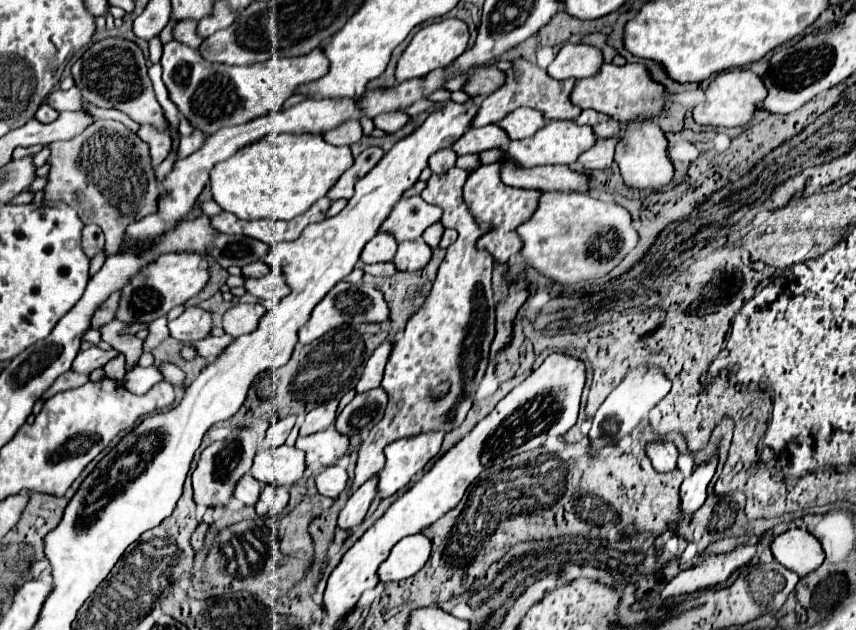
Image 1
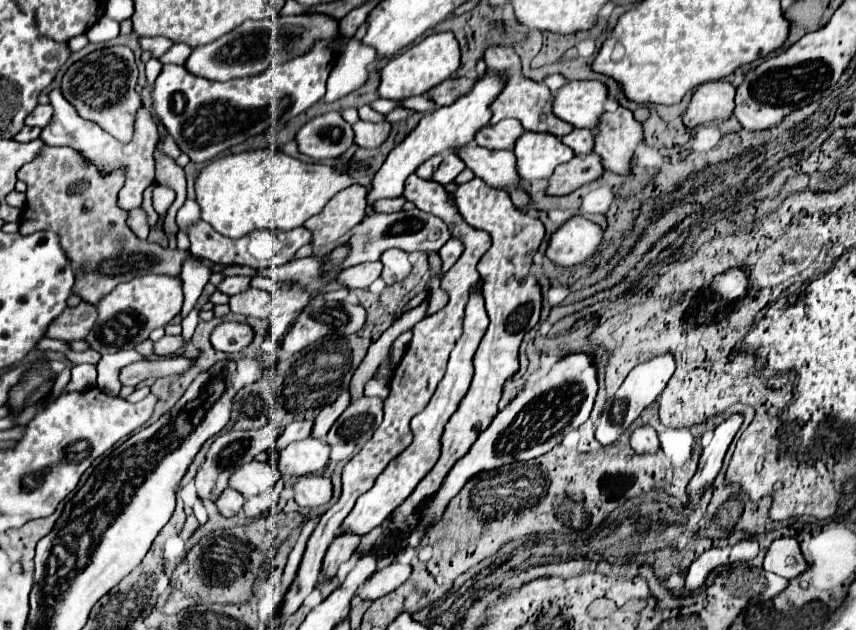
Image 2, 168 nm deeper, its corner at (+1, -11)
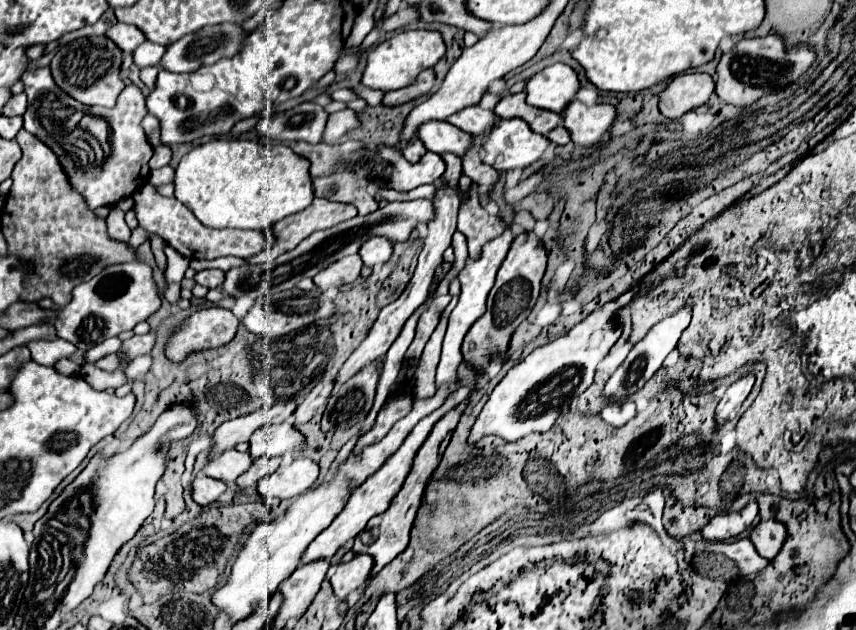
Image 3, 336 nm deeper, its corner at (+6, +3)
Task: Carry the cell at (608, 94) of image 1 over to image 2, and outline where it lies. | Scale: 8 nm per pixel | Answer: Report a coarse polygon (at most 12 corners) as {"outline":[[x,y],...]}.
{"outline":[[572,80],[554,92],[552,114],[592,130],[604,112],[600,80]]}

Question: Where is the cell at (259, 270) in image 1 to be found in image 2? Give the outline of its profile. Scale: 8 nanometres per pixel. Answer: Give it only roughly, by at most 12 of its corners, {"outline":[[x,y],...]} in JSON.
{"outline":[[250,276],[224,278],[216,290],[234,296],[248,290]]}

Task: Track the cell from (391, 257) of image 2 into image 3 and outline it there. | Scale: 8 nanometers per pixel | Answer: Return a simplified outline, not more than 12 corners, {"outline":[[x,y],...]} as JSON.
{"outline":[[385,238],[361,246],[365,266],[379,268],[393,256],[393,244]]}

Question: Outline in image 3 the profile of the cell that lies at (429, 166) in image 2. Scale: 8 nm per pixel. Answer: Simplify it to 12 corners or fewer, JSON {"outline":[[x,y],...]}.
{"outline":[[415,138],[403,156],[407,162],[419,162],[427,148]]}

